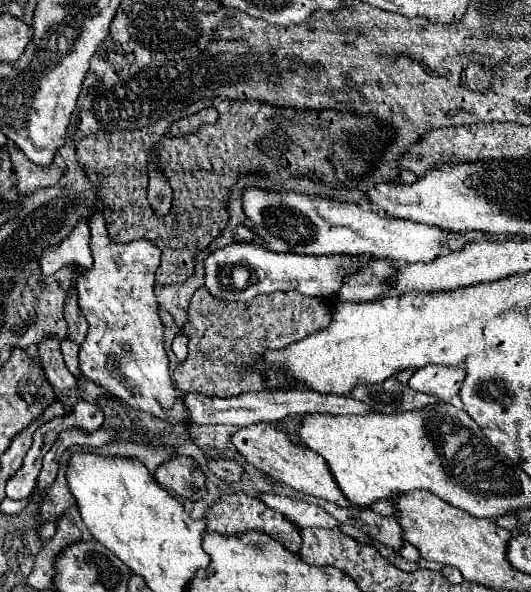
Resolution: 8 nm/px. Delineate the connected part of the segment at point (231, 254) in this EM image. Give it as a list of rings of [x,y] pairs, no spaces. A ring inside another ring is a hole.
[[[231,243],[223,249],[213,251],[207,255],[205,263],[205,287],[207,291],[225,301],[253,301],[253,297],[261,293],[275,293],[275,291],[289,291],[295,289],[307,297],[325,297],[331,299],[339,293],[341,285],[349,275],[359,273],[367,267],[373,257],[367,255],[333,255],[333,257],[309,257],[309,255],[295,255],[295,253],[271,253],[261,243]],[[233,267],[245,267],[251,277],[245,289],[237,289],[237,283],[231,277]]]

